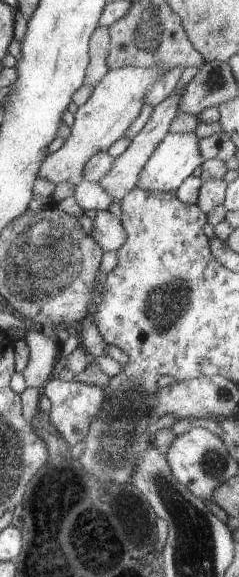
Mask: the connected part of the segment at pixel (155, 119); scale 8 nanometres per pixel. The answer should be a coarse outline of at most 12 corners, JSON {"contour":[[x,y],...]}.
{"contour":[[181,90],[154,110],[100,184],[120,202],[138,187],[179,115]]}

